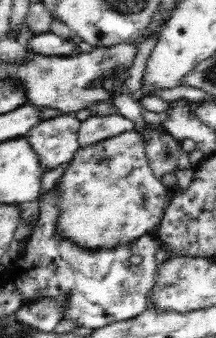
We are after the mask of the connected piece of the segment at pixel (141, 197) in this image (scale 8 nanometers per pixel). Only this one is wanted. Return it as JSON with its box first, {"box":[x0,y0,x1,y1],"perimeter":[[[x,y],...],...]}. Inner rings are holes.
{"box":[53,131,168,251],"perimeter":[[[137,131],[124,132],[89,146],[79,146],[73,152],[71,164],[57,180],[53,189],[57,191],[59,216],[55,222],[55,237],[71,241],[85,251],[104,251],[130,245],[142,236],[153,234],[167,208],[168,187],[152,175],[146,158],[143,139]]]}

